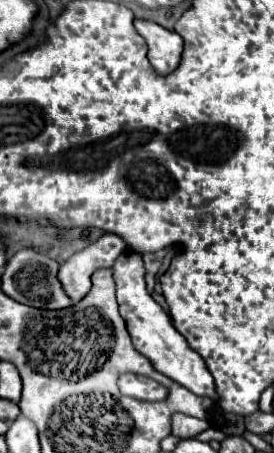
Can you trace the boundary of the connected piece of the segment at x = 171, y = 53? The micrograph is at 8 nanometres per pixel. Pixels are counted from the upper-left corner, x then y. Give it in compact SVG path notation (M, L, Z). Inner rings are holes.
M135 21L137 31L149 45L149 61L159 75L169 75L177 69L183 53L183 37L151 21Z

